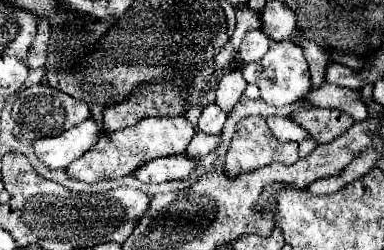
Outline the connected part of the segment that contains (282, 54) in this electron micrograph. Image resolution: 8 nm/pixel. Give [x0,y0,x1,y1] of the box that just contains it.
[242,39,312,107]

